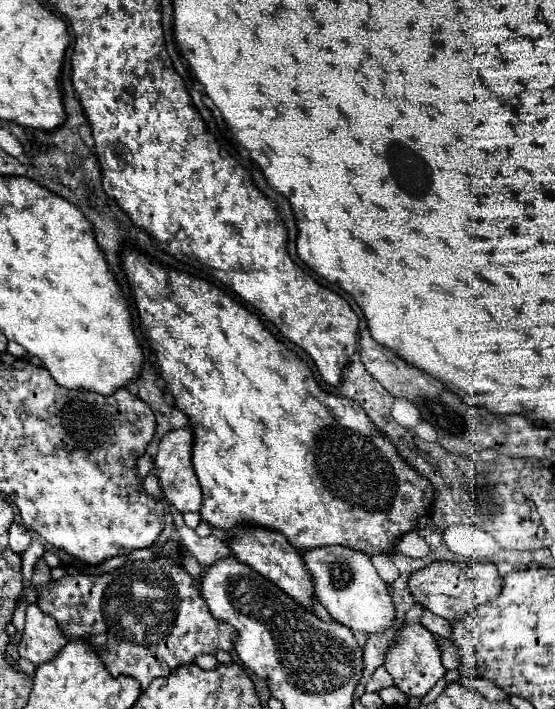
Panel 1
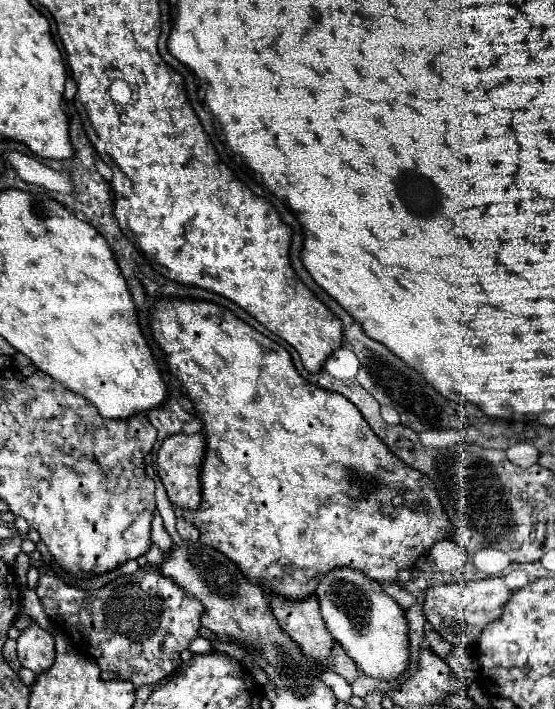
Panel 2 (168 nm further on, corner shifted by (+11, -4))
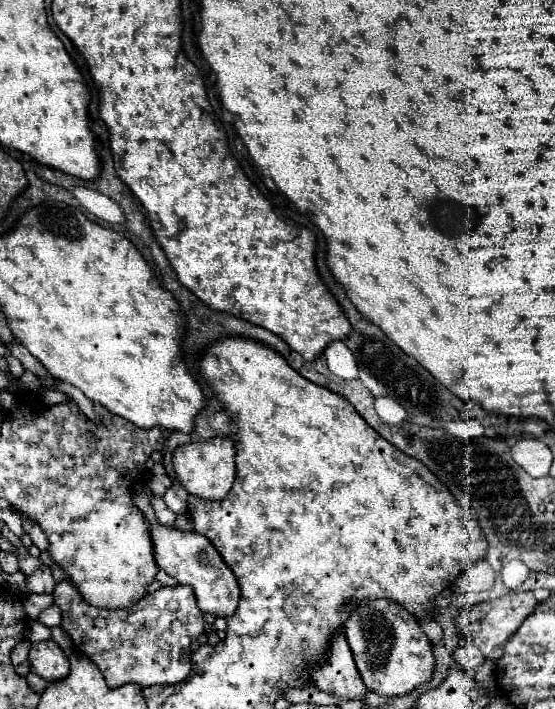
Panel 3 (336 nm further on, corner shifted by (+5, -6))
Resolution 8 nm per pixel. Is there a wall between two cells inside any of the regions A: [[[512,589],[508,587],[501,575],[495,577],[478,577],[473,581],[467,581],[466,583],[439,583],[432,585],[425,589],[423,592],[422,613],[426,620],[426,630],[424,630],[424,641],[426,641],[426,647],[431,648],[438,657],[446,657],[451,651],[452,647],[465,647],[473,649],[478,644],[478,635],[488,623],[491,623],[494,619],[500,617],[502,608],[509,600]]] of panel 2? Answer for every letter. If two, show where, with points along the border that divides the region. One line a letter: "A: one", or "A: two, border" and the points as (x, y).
A: two, border (427, 625), (436, 630), (452, 646)

